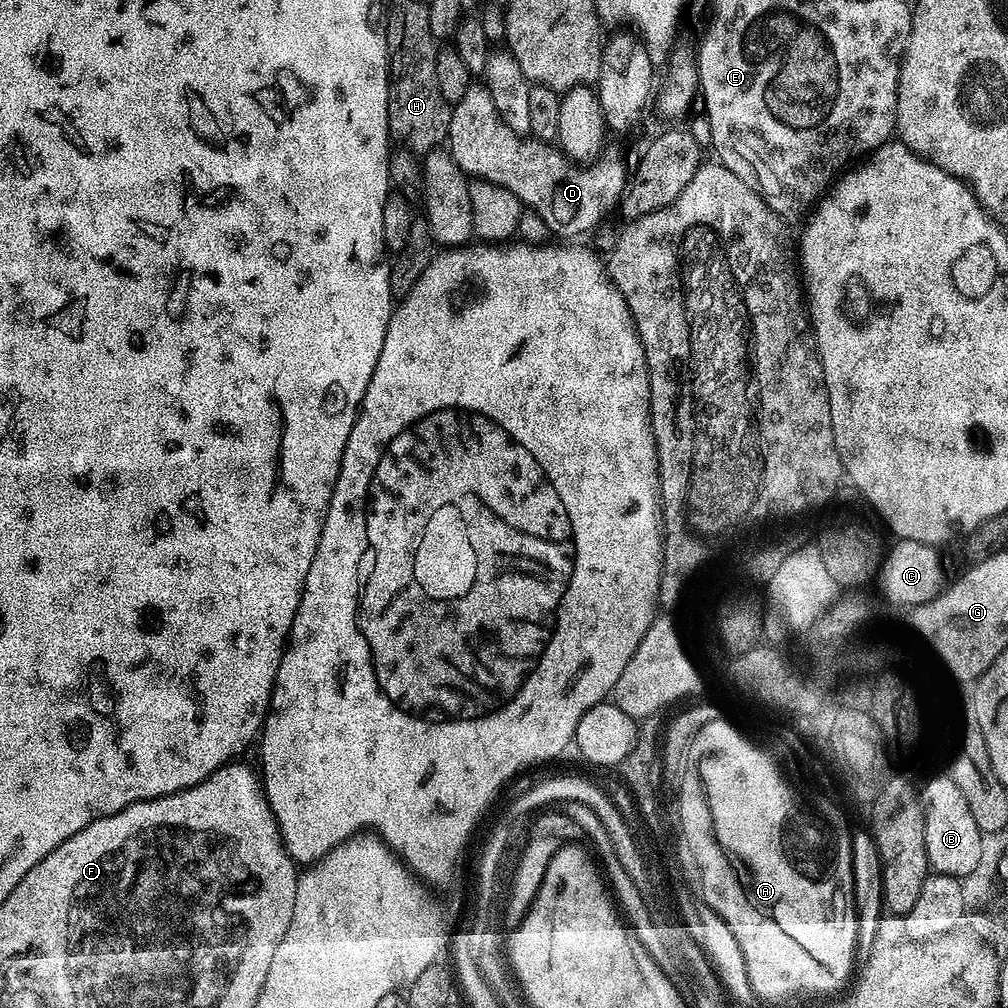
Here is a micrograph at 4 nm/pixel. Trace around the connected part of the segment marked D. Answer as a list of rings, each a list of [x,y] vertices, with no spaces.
[[[473,82],[466,90],[466,94],[462,94],[462,98],[452,104],[446,148],[452,153],[454,162],[458,162],[465,176],[506,186],[510,194],[520,199],[523,207],[533,208],[541,216],[542,221],[549,227],[551,235],[556,238],[584,236],[591,228],[598,227],[611,212],[617,211],[626,187],[626,168],[624,172],[624,164],[616,156],[604,154],[595,162],[577,166],[559,150],[548,152],[547,143],[514,134],[514,130],[510,130],[510,126],[506,126],[506,122],[500,120],[498,110],[494,110],[494,102],[490,98],[488,89],[480,82]]]

